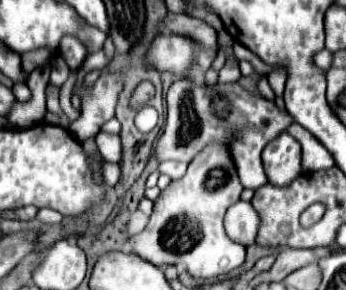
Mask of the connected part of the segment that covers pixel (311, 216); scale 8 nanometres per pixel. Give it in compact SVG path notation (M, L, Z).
M312 204L304 214L302 214L302 224L304 226L310 226L310 224L314 224L316 220L320 220L322 218L322 214L324 214L324 210L326 210L326 206L324 204Z

